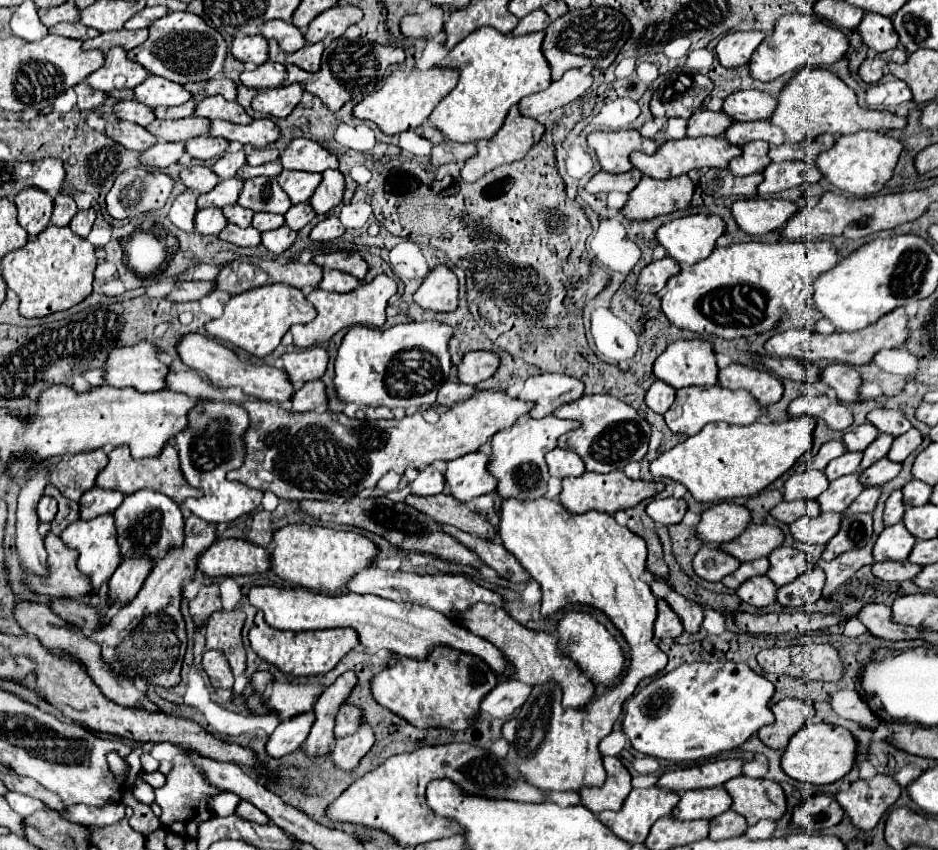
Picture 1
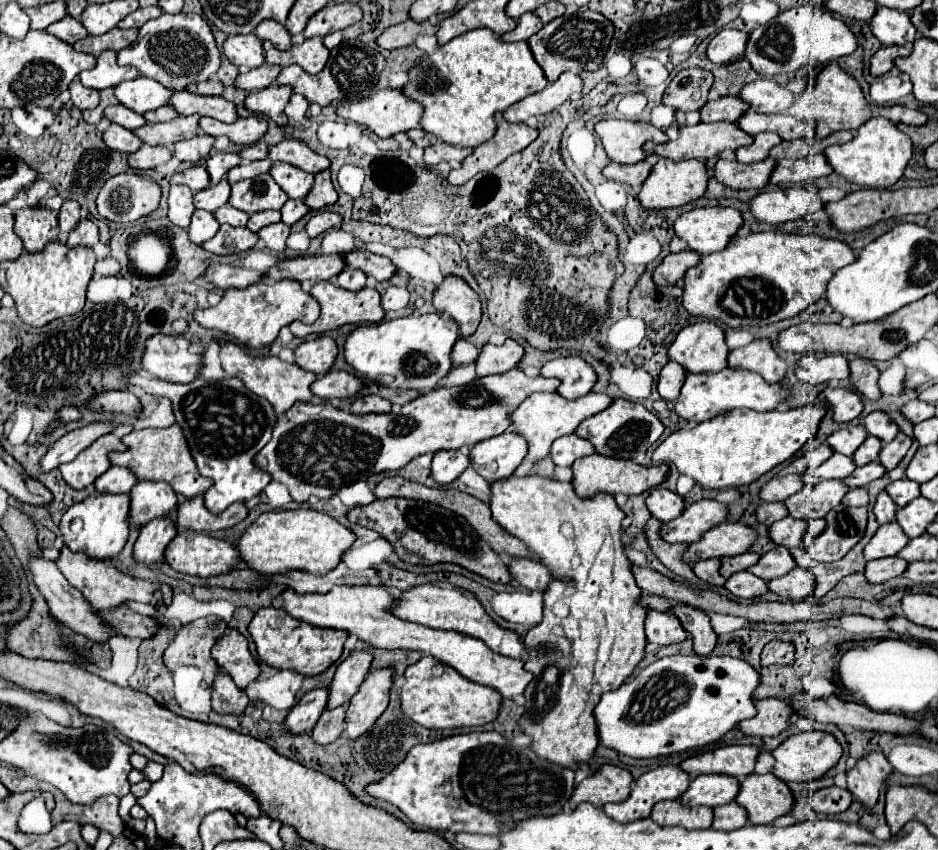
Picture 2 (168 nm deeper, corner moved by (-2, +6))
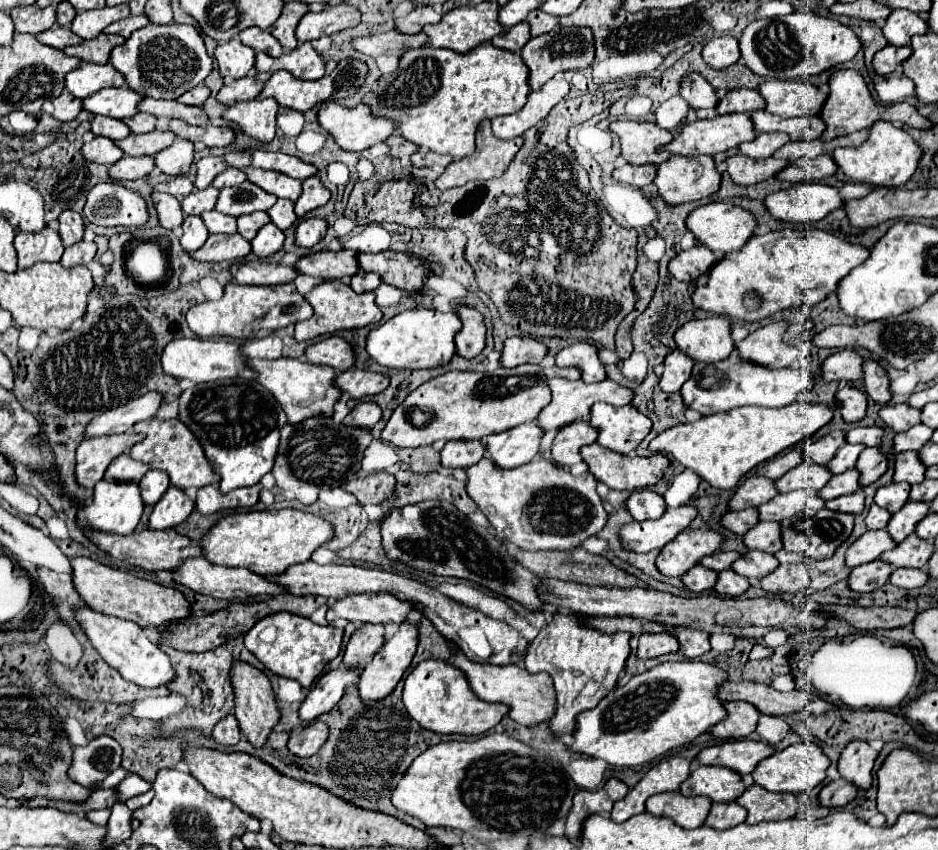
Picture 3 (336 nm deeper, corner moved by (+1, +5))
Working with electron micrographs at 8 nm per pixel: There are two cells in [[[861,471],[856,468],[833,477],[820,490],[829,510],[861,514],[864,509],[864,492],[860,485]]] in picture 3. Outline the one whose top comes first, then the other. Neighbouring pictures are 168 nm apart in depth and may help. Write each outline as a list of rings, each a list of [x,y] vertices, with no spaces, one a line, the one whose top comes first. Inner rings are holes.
[[[856,468],[847,470],[842,474],[833,475],[833,477],[820,490],[820,496],[824,500],[833,500],[846,494],[853,494],[862,489],[860,485],[861,471]]]
[[[863,489],[857,490],[853,494],[846,494],[833,500],[826,500],[826,507],[829,510],[849,513],[853,515],[861,514],[864,509],[864,492]]]

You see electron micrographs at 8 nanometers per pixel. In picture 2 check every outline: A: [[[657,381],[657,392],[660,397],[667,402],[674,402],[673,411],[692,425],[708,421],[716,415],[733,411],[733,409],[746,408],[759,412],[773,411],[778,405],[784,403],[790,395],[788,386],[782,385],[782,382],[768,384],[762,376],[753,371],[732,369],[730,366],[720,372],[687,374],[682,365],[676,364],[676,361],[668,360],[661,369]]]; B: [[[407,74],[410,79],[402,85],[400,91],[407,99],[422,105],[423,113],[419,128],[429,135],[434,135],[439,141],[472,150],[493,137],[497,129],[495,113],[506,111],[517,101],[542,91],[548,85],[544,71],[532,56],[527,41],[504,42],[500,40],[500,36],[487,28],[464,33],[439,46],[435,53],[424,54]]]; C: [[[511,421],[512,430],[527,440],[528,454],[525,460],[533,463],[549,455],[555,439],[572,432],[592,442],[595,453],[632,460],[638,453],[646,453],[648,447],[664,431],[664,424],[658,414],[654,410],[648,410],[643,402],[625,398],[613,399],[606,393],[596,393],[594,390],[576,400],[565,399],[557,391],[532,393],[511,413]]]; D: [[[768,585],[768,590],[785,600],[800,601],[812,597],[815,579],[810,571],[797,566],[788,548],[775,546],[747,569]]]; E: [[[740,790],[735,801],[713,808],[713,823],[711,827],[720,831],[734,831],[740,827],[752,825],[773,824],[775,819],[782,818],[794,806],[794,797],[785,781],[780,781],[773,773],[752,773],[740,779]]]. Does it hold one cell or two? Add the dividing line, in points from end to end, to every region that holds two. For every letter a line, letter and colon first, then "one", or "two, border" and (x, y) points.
A: two, border (687, 374), (681, 388), (674, 402)
B: one
C: two, border (614, 399), (602, 410), (588, 416), (575, 429), (576, 431)
D: two, border (797, 566), (794, 566), (786, 574), (772, 578), (767, 583)
E: two, border (735, 799), (744, 809), (748, 823)

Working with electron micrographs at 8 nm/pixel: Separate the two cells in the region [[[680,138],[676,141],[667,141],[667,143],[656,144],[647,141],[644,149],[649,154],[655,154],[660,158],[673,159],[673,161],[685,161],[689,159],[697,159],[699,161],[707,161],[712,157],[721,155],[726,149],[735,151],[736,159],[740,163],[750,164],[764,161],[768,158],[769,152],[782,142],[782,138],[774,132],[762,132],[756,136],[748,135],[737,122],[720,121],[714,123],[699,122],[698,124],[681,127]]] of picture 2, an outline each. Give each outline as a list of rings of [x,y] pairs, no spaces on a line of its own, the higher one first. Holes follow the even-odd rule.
[[[728,121],[714,123],[699,122],[698,124],[681,127],[679,135],[680,138],[676,139],[676,141],[671,140],[663,144],[647,141],[644,144],[644,149],[649,154],[658,155],[660,158],[673,159],[673,161],[697,159],[706,162],[707,159],[721,155],[725,149],[732,149],[732,151],[736,152],[736,149],[739,147],[751,145],[754,141],[754,136],[748,135],[743,129],[740,129],[737,122]]]
[[[762,132],[754,136],[751,145],[742,146],[736,149],[736,159],[740,163],[750,164],[764,161],[768,158],[769,152],[782,142],[782,138],[774,132]]]

